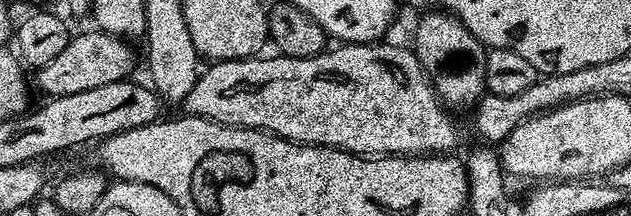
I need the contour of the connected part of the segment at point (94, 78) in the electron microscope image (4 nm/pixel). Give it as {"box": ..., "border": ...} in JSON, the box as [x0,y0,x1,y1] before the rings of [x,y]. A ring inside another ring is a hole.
{"box":[33,29,134,97],"border":[[[89,29],[83,35],[75,34],[64,49],[48,65],[33,72],[43,96],[53,97],[80,93],[84,89],[97,89],[100,85],[112,85],[121,79],[130,79],[134,67],[134,51],[121,35],[109,35],[97,29]]]}

